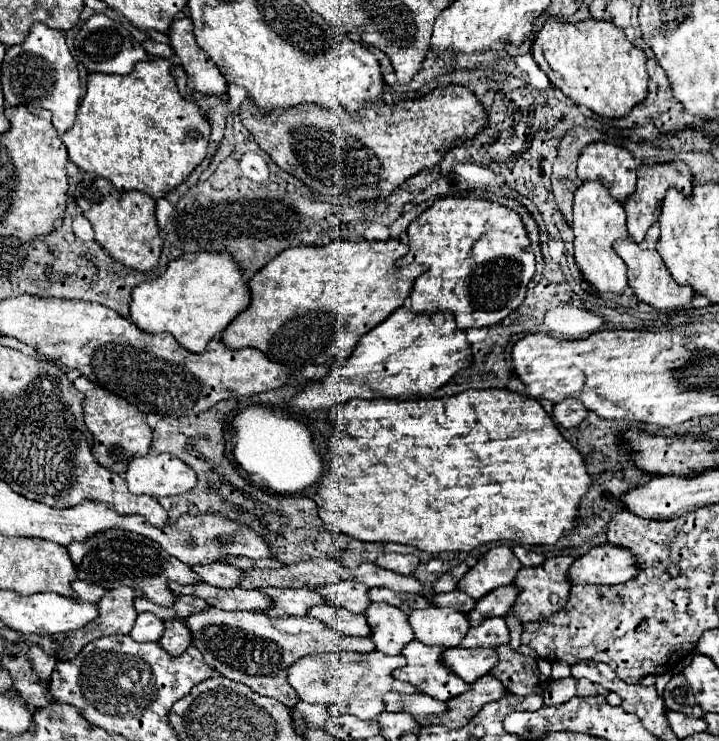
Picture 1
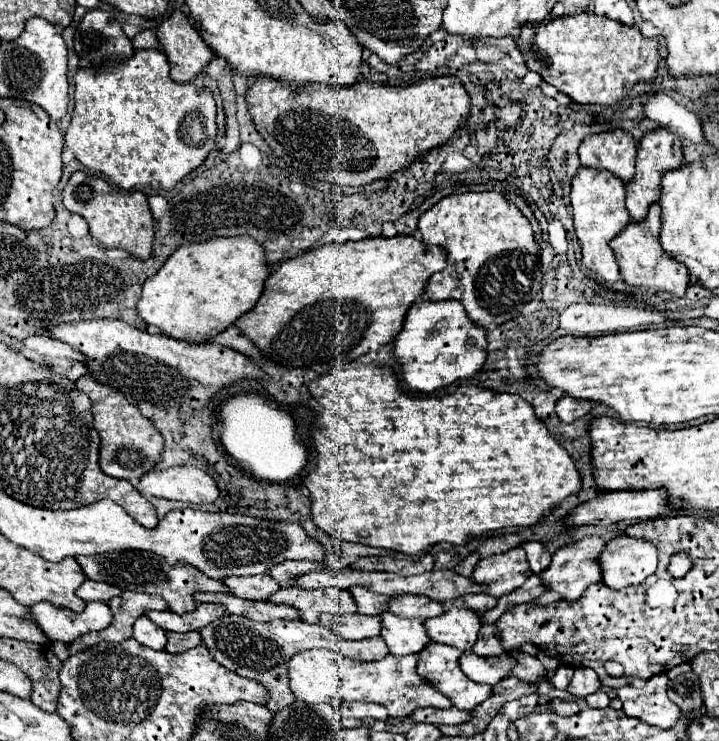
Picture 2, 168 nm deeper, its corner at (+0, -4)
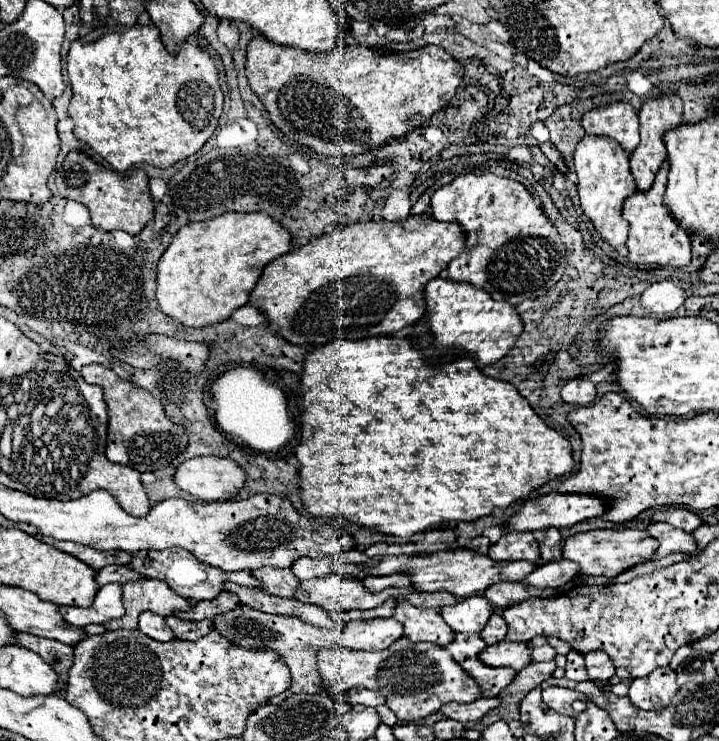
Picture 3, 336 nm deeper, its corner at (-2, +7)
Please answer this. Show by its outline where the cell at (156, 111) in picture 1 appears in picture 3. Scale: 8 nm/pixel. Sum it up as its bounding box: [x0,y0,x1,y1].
[67,24,223,172]

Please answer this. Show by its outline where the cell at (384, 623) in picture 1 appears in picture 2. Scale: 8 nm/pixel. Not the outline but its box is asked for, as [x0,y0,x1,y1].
[381,611,429,657]

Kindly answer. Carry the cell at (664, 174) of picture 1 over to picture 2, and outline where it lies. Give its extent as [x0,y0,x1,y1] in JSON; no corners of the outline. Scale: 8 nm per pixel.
[625,129,683,221]

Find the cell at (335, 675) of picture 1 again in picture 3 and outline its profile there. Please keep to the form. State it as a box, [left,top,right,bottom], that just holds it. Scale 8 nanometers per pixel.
[317,638,481,722]

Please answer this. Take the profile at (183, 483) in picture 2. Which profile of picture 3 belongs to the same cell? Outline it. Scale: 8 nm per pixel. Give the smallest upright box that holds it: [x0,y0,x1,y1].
[173,456,245,502]

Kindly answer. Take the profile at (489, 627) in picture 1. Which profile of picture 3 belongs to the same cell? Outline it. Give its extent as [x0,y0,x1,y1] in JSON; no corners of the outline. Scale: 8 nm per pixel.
[481,612,507,644]

